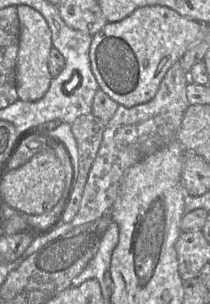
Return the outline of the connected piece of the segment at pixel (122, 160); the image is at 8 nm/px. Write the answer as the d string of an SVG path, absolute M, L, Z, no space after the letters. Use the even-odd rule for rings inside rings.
M180 61L176 62L162 79L153 99L131 108L118 106L104 129L98 153L88 174L79 210L70 222L73 227L109 214L128 169L177 140L184 114L189 107L186 96L189 82L191 82L189 74L184 71Z

